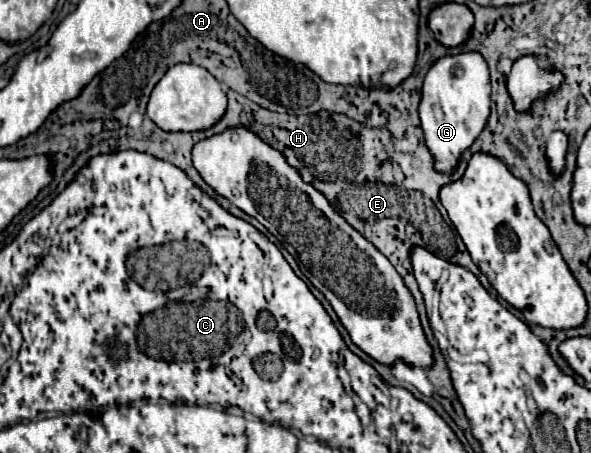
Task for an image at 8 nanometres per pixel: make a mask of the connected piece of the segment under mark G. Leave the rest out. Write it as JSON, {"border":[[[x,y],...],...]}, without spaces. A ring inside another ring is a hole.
{"border":[[[461,53],[439,59],[427,73],[421,93],[421,127],[425,145],[433,155],[435,171],[451,175],[461,155],[473,145],[489,119],[489,69],[479,53]]]}

